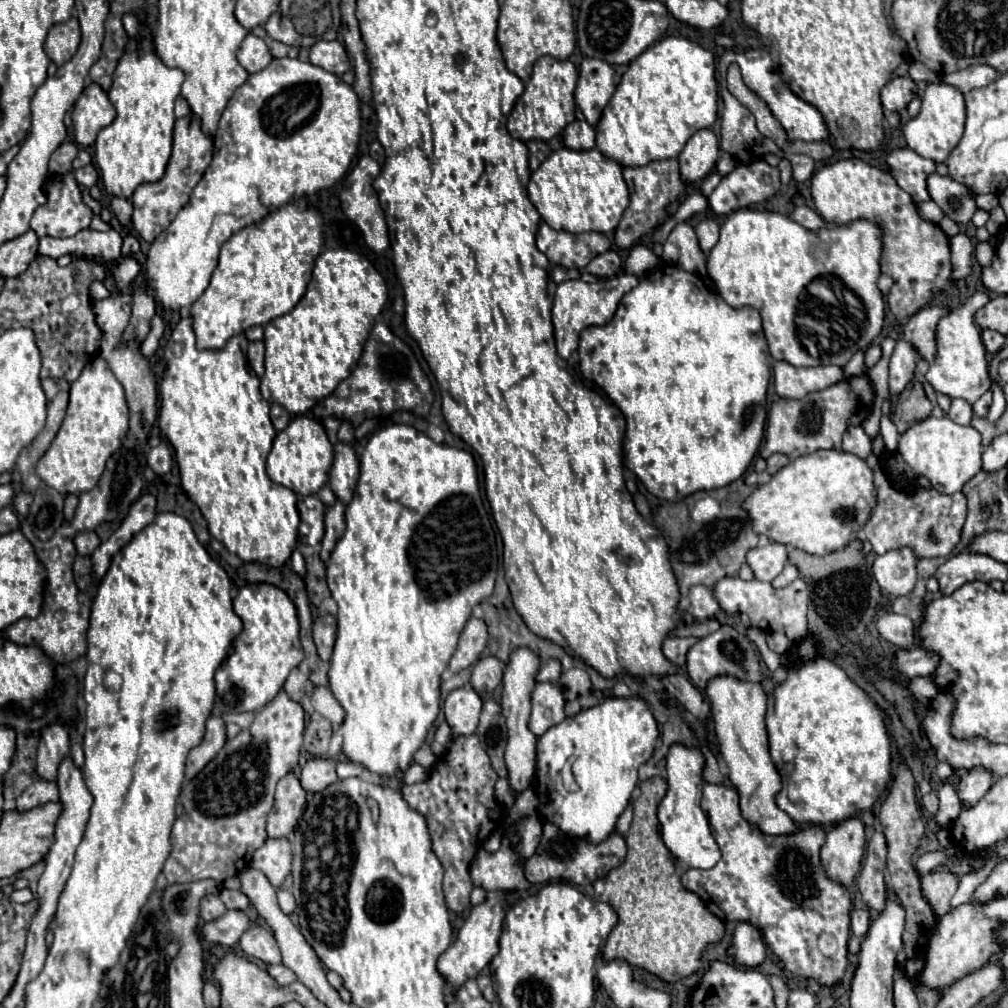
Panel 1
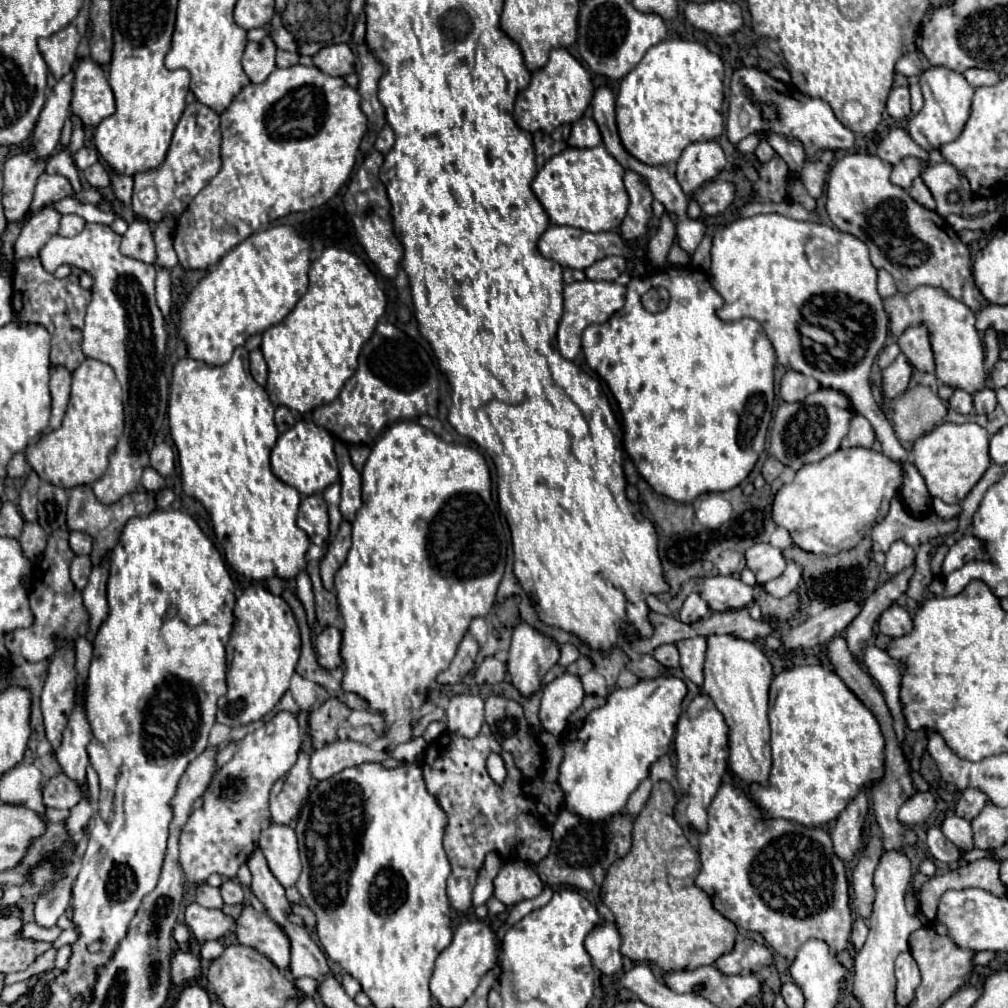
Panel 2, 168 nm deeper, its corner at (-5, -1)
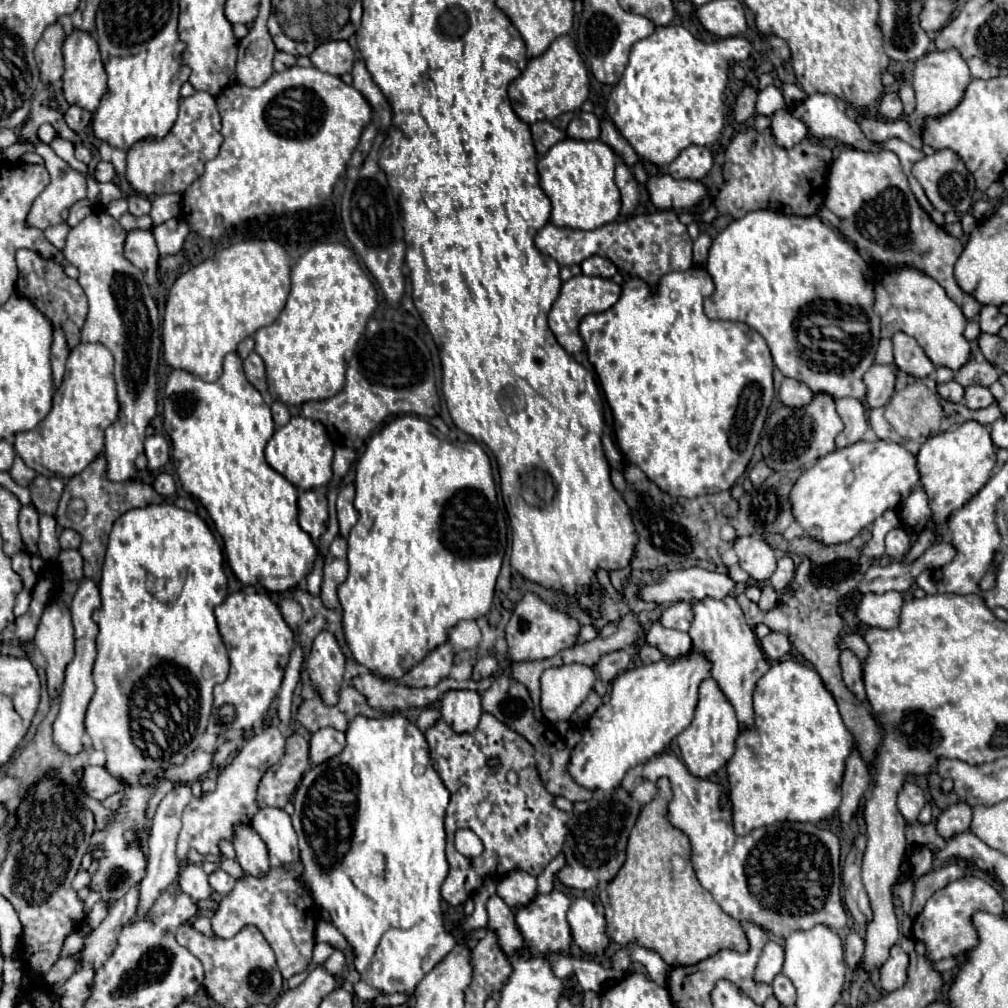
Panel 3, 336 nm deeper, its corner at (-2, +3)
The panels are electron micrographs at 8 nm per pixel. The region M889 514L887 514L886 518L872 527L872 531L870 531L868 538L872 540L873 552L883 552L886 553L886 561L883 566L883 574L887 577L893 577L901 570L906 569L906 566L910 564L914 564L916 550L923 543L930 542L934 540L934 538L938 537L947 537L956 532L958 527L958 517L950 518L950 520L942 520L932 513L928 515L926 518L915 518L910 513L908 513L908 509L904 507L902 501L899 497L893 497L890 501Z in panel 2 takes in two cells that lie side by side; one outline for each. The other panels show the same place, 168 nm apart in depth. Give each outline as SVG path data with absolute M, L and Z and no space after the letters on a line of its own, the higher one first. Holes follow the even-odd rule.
M893 497L890 502L887 517L872 527L869 533L868 538L873 543L872 553L887 553L891 544L899 540L917 550L921 544L934 538L947 537L957 530L957 516L950 520L942 520L932 513L926 518L915 518L908 513L899 497Z
M902 540L893 542L891 547L889 547L888 552L886 553L886 561L883 566L883 574L887 577L893 577L901 570L906 569L906 566L914 564L916 549L909 546L906 542Z

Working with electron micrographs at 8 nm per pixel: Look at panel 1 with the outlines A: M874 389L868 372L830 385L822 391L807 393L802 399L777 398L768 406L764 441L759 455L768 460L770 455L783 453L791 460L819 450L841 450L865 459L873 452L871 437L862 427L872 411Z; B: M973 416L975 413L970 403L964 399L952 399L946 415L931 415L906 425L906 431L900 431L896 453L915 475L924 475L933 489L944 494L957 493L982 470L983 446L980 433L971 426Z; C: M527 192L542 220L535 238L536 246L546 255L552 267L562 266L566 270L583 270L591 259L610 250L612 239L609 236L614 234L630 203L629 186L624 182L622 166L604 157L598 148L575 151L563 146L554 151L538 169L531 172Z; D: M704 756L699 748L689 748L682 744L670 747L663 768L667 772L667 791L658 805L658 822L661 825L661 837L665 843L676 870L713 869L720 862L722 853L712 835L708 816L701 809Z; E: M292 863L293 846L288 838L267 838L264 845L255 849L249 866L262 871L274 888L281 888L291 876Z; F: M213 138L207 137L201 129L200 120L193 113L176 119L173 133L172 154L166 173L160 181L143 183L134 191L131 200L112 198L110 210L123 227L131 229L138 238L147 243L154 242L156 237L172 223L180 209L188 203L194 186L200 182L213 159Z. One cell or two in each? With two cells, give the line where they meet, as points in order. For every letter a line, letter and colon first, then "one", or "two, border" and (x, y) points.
A: two, border (861, 426), (852, 425), (842, 435), (841, 449)
B: two, border (946, 414), (951, 420), (959, 424), (970, 425)
C: two, border (542, 221), (545, 221), (553, 228), (569, 232), (594, 231), (609, 235)
D: one
E: one
F: two, border (131, 199), (131, 214), (132, 229)

